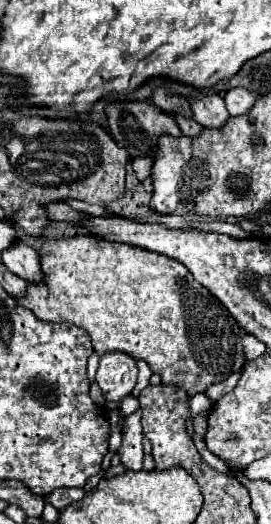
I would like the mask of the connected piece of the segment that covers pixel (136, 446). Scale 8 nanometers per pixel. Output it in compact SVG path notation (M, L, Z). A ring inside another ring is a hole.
M142 410L132 412L130 416L124 416L124 430L122 430L122 444L118 450L118 456L122 464L130 470L142 470L142 424L140 424Z

